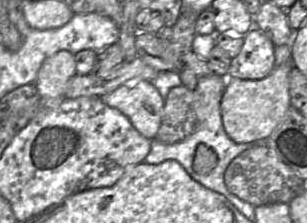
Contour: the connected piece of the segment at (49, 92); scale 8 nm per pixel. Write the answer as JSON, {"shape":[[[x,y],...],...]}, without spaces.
{"shape":[[[61,50],[54,55],[46,58],[38,71],[38,76],[35,82],[39,96],[45,100],[46,107],[59,105],[65,97],[66,84],[77,74],[75,54]]]}

